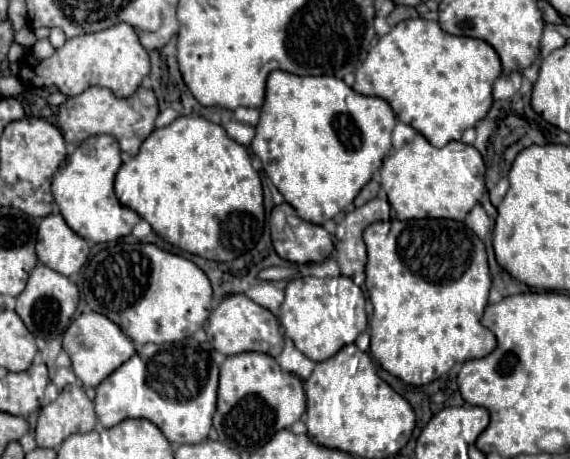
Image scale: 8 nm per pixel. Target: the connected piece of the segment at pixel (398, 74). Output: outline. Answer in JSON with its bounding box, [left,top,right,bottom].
[355,18,501,146]

